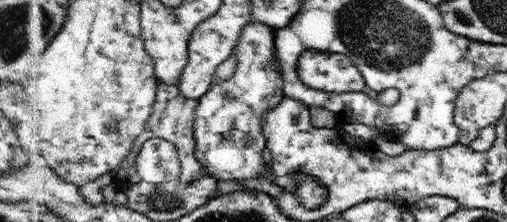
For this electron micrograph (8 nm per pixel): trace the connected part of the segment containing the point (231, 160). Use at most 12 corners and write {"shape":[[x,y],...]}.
{"shape":[[251,23],[232,79],[199,99],[197,157],[269,177],[262,118],[285,98],[276,28]]}

